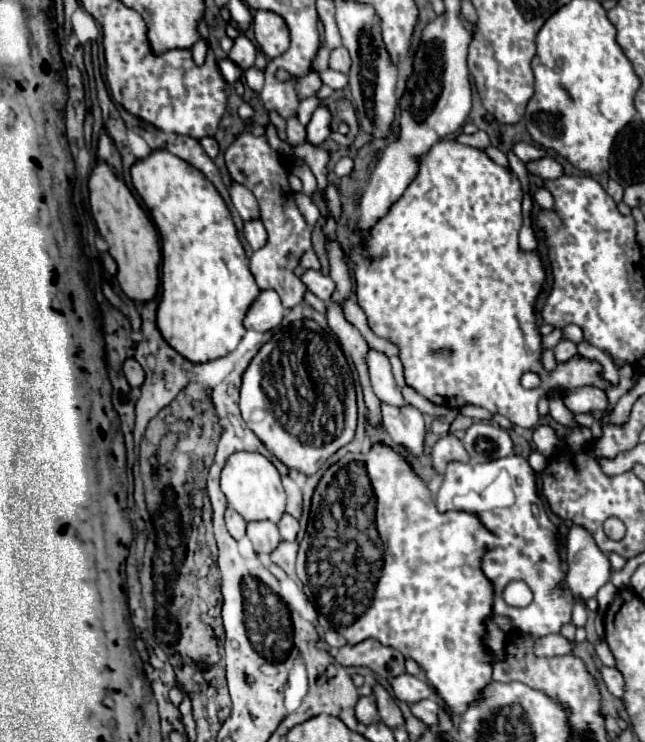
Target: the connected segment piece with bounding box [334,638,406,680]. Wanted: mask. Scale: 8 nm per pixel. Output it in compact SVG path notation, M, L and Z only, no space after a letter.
M374 638L362 640L360 644L354 644L354 646L350 646L350 644L342 646L334 654L334 658L342 666L368 666L386 680L392 680L394 676L406 672L404 656L390 646L382 646Z

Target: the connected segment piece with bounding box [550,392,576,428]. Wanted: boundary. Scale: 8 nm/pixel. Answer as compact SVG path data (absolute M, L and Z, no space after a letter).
M550 392L550 416L552 416L556 422L560 422L562 426L568 426L568 428L574 428L574 426L576 426L570 410L564 406L562 396L560 396L558 392Z

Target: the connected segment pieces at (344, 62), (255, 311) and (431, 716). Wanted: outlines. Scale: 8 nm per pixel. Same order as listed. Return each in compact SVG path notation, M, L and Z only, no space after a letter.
M344 46L332 50L332 54L330 54L330 68L332 70L348 72L350 70L350 64L352 64L352 60L348 58L348 50L344 50Z
M264 290L250 306L244 318L244 328L256 332L268 332L276 328L282 322L282 318L284 318L284 306L280 302L280 296L274 290Z
M420 700L416 704L410 706L412 714L416 718L420 718L426 726L436 726L438 724L438 712L440 712L440 706L436 700Z

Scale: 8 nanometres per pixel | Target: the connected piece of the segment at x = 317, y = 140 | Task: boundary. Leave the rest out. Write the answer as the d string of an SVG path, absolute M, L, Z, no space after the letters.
M320 106L314 114L312 114L312 120L308 124L308 136L306 140L312 144L312 146L320 146L326 142L326 138L330 136L330 120L332 120L332 112L326 108L326 106Z

